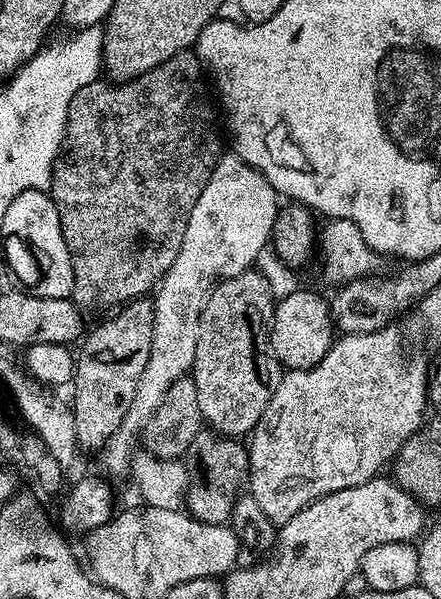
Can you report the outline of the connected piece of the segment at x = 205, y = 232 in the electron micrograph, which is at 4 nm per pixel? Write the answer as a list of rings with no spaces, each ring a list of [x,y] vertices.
[[[236,153],[222,154],[218,159],[207,185],[203,185],[203,193],[199,193],[199,201],[195,201],[195,209],[191,209],[191,217],[187,221],[187,233],[183,233],[183,245],[179,245],[179,253],[167,269],[152,292],[153,324],[151,325],[151,353],[147,357],[147,369],[139,377],[139,385],[135,385],[135,397],[131,397],[131,407],[127,415],[115,429],[115,433],[100,448],[101,467],[104,474],[123,476],[130,470],[130,456],[134,450],[133,442],[138,442],[144,432],[147,421],[151,421],[151,413],[159,409],[159,401],[163,401],[167,389],[175,385],[175,381],[186,378],[193,370],[195,361],[195,344],[199,341],[199,317],[210,291],[223,279],[230,279],[250,270],[253,263],[261,255],[261,250],[270,246],[273,238],[273,226],[277,220],[279,196],[276,189],[269,184],[267,177],[259,173],[251,165],[247,165]]]

